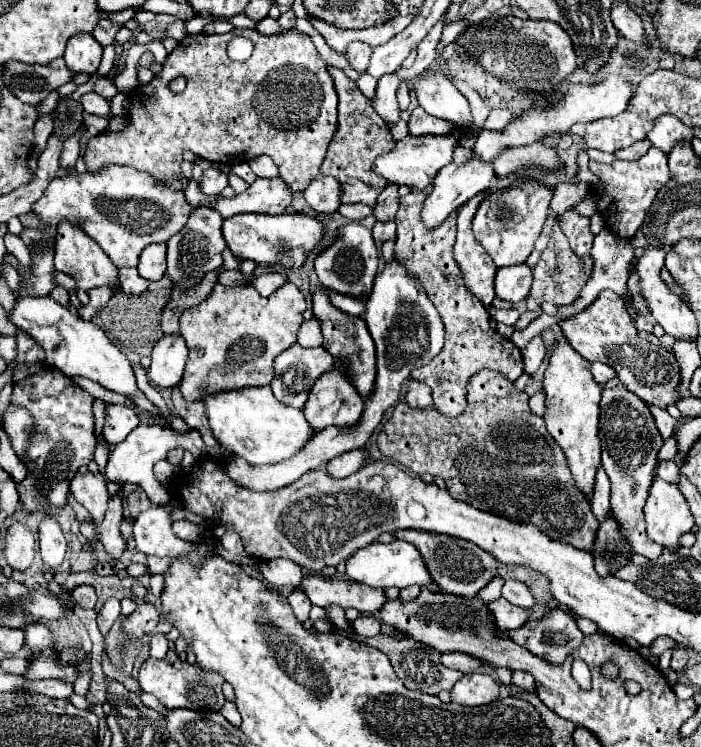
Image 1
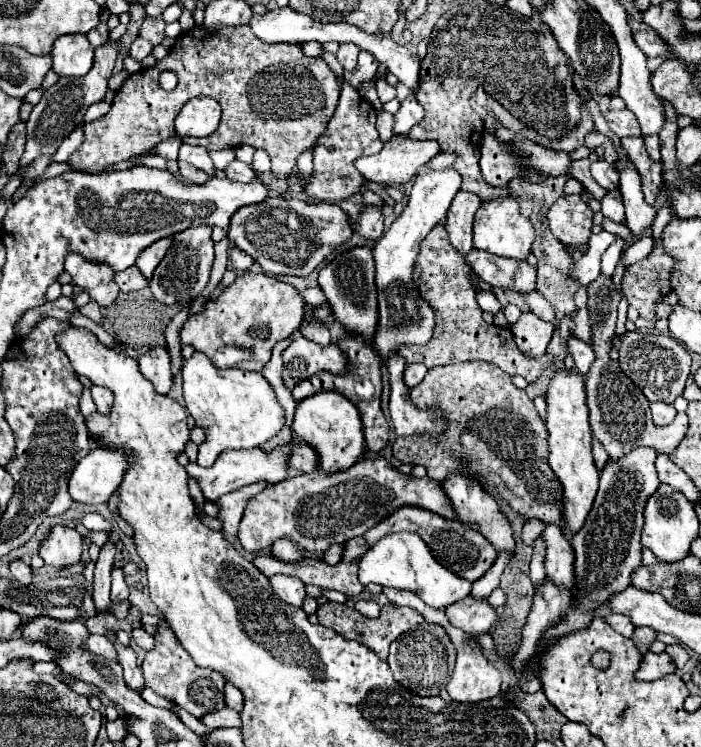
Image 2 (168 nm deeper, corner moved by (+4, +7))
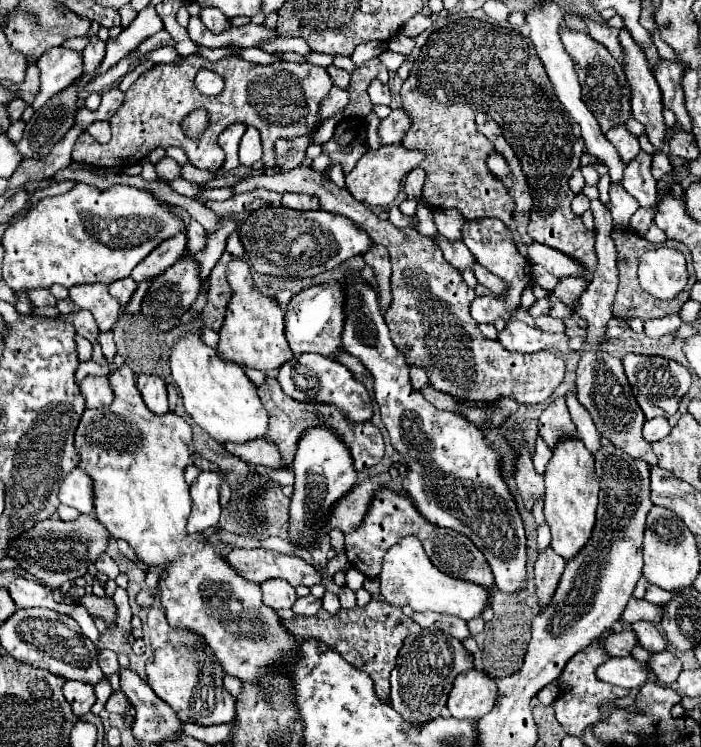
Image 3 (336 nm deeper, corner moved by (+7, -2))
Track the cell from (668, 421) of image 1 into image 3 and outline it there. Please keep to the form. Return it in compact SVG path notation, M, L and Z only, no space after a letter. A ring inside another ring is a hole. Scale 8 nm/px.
M655 417L655 419L649 419L645 421L645 427L643 427L643 437L647 441L661 441L663 437L667 437L671 431L671 425L665 417Z

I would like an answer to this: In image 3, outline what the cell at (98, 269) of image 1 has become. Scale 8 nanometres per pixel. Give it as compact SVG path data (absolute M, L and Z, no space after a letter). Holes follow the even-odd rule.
M73 285L69 299L79 309L91 311L101 331L109 331L117 323L121 305L109 295L107 285Z

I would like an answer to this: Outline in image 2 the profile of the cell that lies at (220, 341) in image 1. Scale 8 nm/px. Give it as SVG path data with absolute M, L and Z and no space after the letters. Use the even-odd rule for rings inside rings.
M240 274L218 300L208 300L206 310L186 320L180 338L182 344L192 344L198 352L204 352L218 368L240 368L260 372L270 360L270 352L276 342L290 338L300 328L304 318L302 294L270 274Z

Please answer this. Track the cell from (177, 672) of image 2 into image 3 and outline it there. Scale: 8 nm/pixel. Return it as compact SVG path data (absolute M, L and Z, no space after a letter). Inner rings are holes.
M149 609L149 637L153 657L147 661L147 683L159 699L175 709L181 721L199 725L229 723L235 719L235 701L223 687L223 669L195 633L179 633L169 627L161 609Z

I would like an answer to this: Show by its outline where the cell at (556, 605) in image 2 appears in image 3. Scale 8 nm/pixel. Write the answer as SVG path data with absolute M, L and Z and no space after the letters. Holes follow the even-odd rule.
M551 547L539 555L535 563L535 589L541 609L545 609L547 603L551 603L563 571L565 571L565 559L559 557Z

